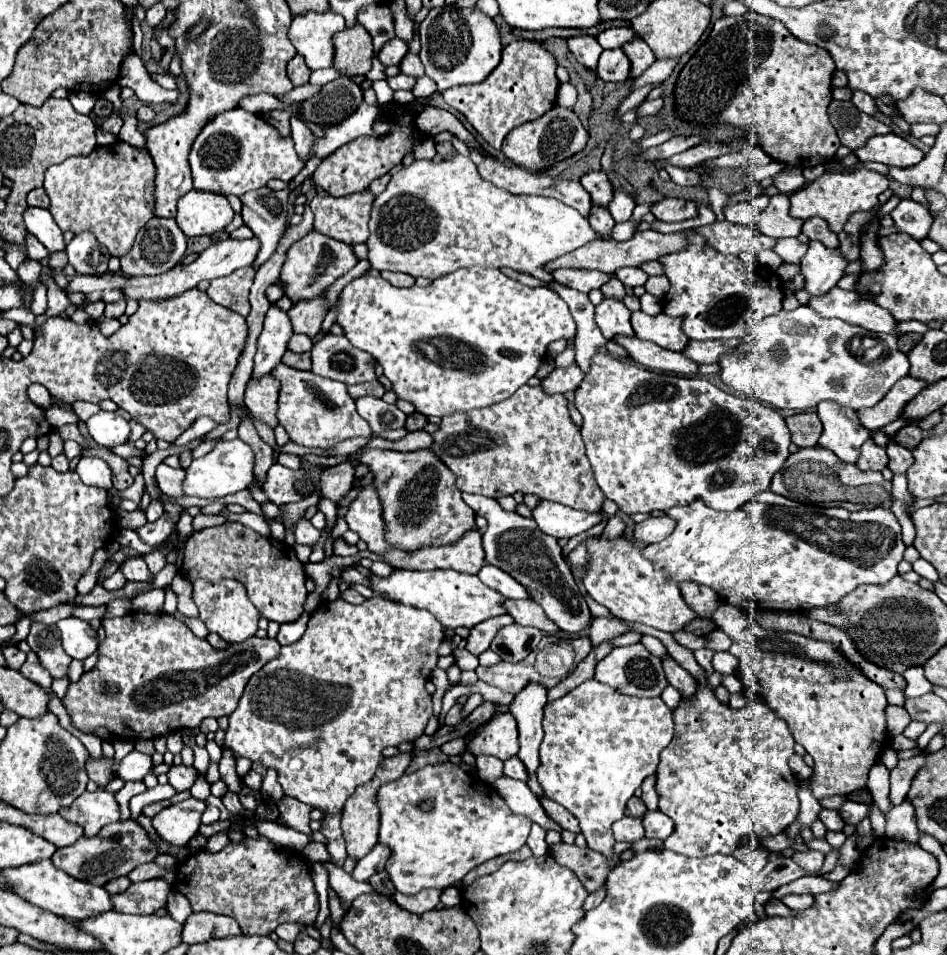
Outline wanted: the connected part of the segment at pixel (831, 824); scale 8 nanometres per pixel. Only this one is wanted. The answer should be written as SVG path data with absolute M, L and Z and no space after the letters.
M822 809L820 821L826 825L828 831L842 831L846 825L844 819L838 815L838 811L832 811L832 809Z

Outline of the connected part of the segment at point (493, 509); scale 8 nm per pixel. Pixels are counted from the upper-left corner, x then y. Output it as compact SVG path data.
M462 493L462 499L466 505L474 509L476 515L482 515L488 521L488 527L482 537L486 561L490 565L500 567L516 581L520 581L528 589L530 599L542 605L546 615L560 629L570 633L582 631L590 621L590 609L574 581L570 565L562 555L562 547L558 545L558 539L542 533L536 521L522 517L516 511L504 511L496 499L484 495L472 495L472 493Z

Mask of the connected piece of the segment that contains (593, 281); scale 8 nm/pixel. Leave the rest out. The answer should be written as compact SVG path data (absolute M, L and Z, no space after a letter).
M556 269L552 271L552 277L554 281L562 283L562 285L568 285L576 291L582 291L582 293L588 293L592 289L600 289L610 275L606 273L600 273L600 271L580 271L580 269Z

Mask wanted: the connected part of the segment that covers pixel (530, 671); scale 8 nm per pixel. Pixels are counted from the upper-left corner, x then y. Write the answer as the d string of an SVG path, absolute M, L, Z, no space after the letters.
M534 649L524 661L520 663L498 663L498 665L492 665L492 667L478 667L476 669L476 675L478 679L486 681L488 685L494 685L502 691L508 691L508 693L518 693L528 681L540 681L542 685L548 685L548 687L554 687L560 679L550 679L550 677L542 677L536 669L534 669L534 659L536 659L536 653L538 649Z

